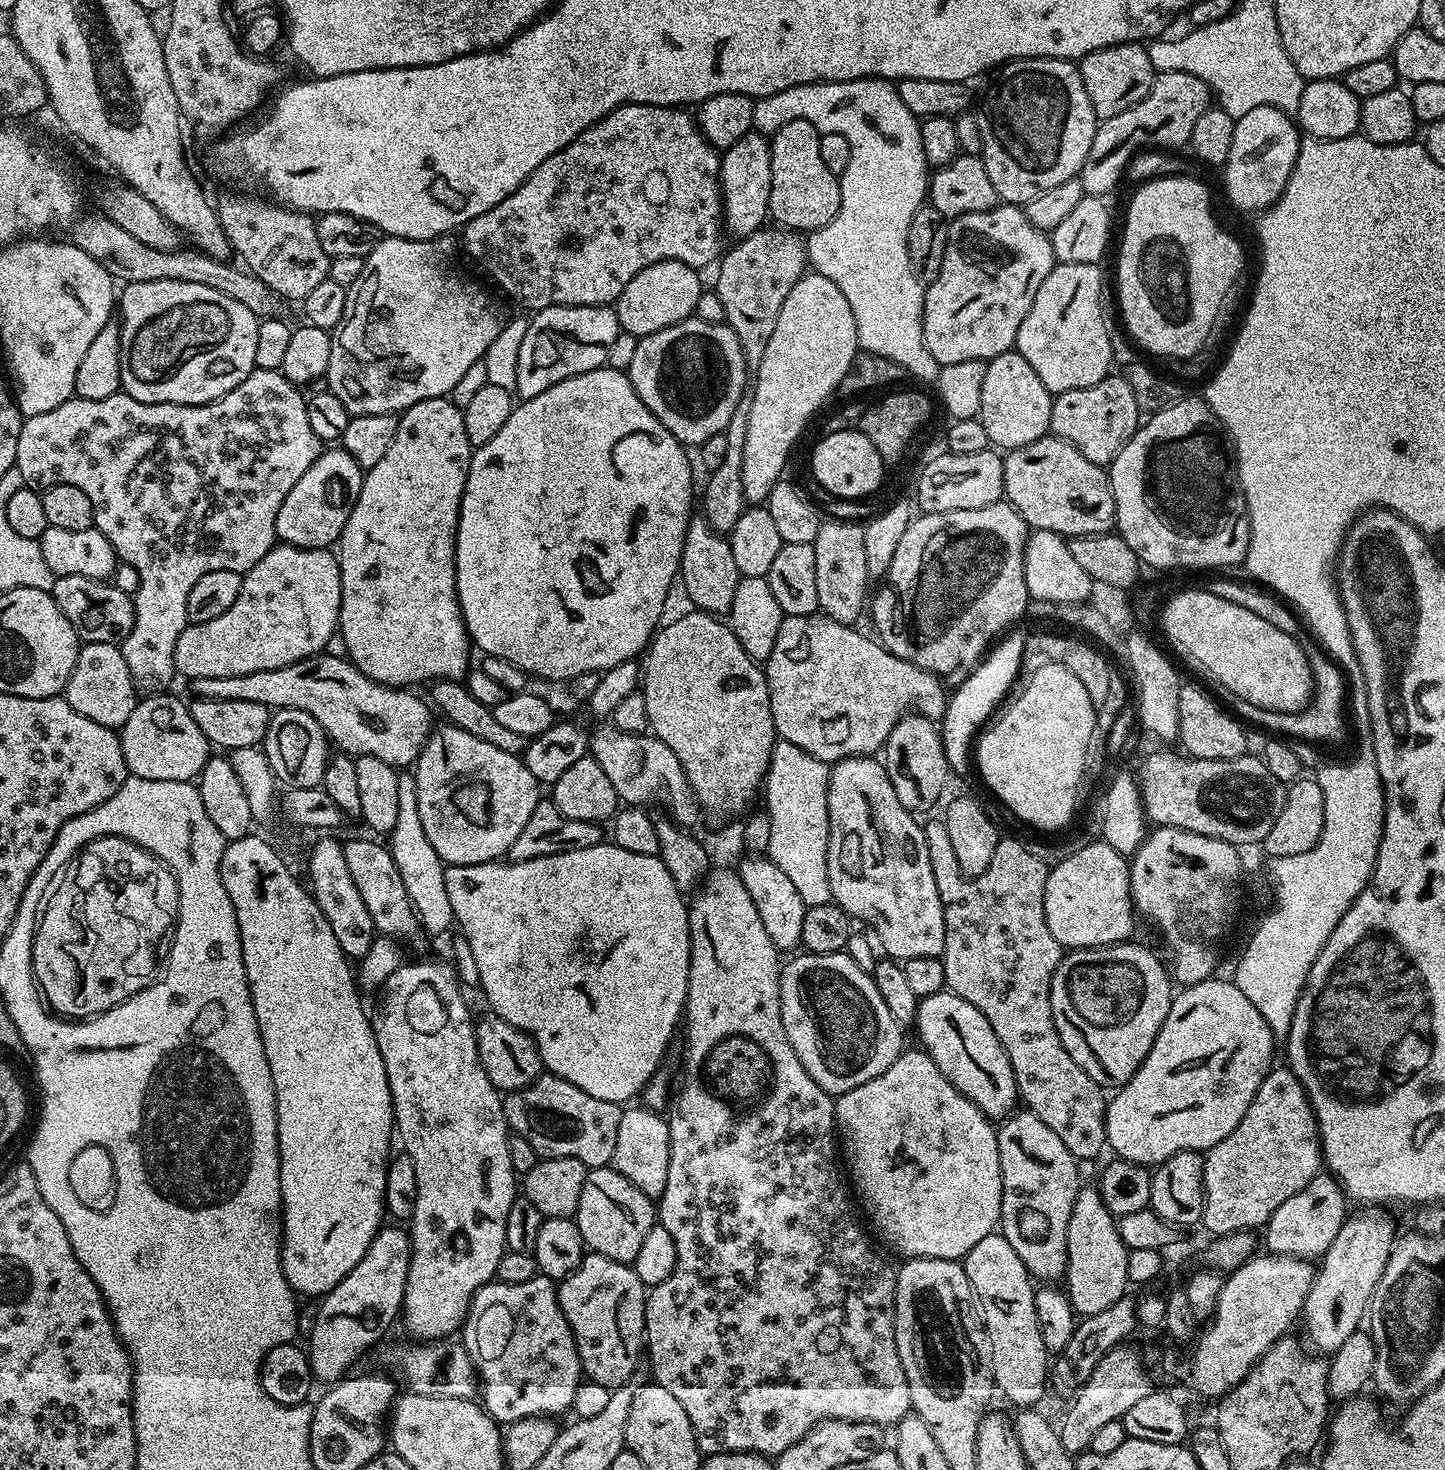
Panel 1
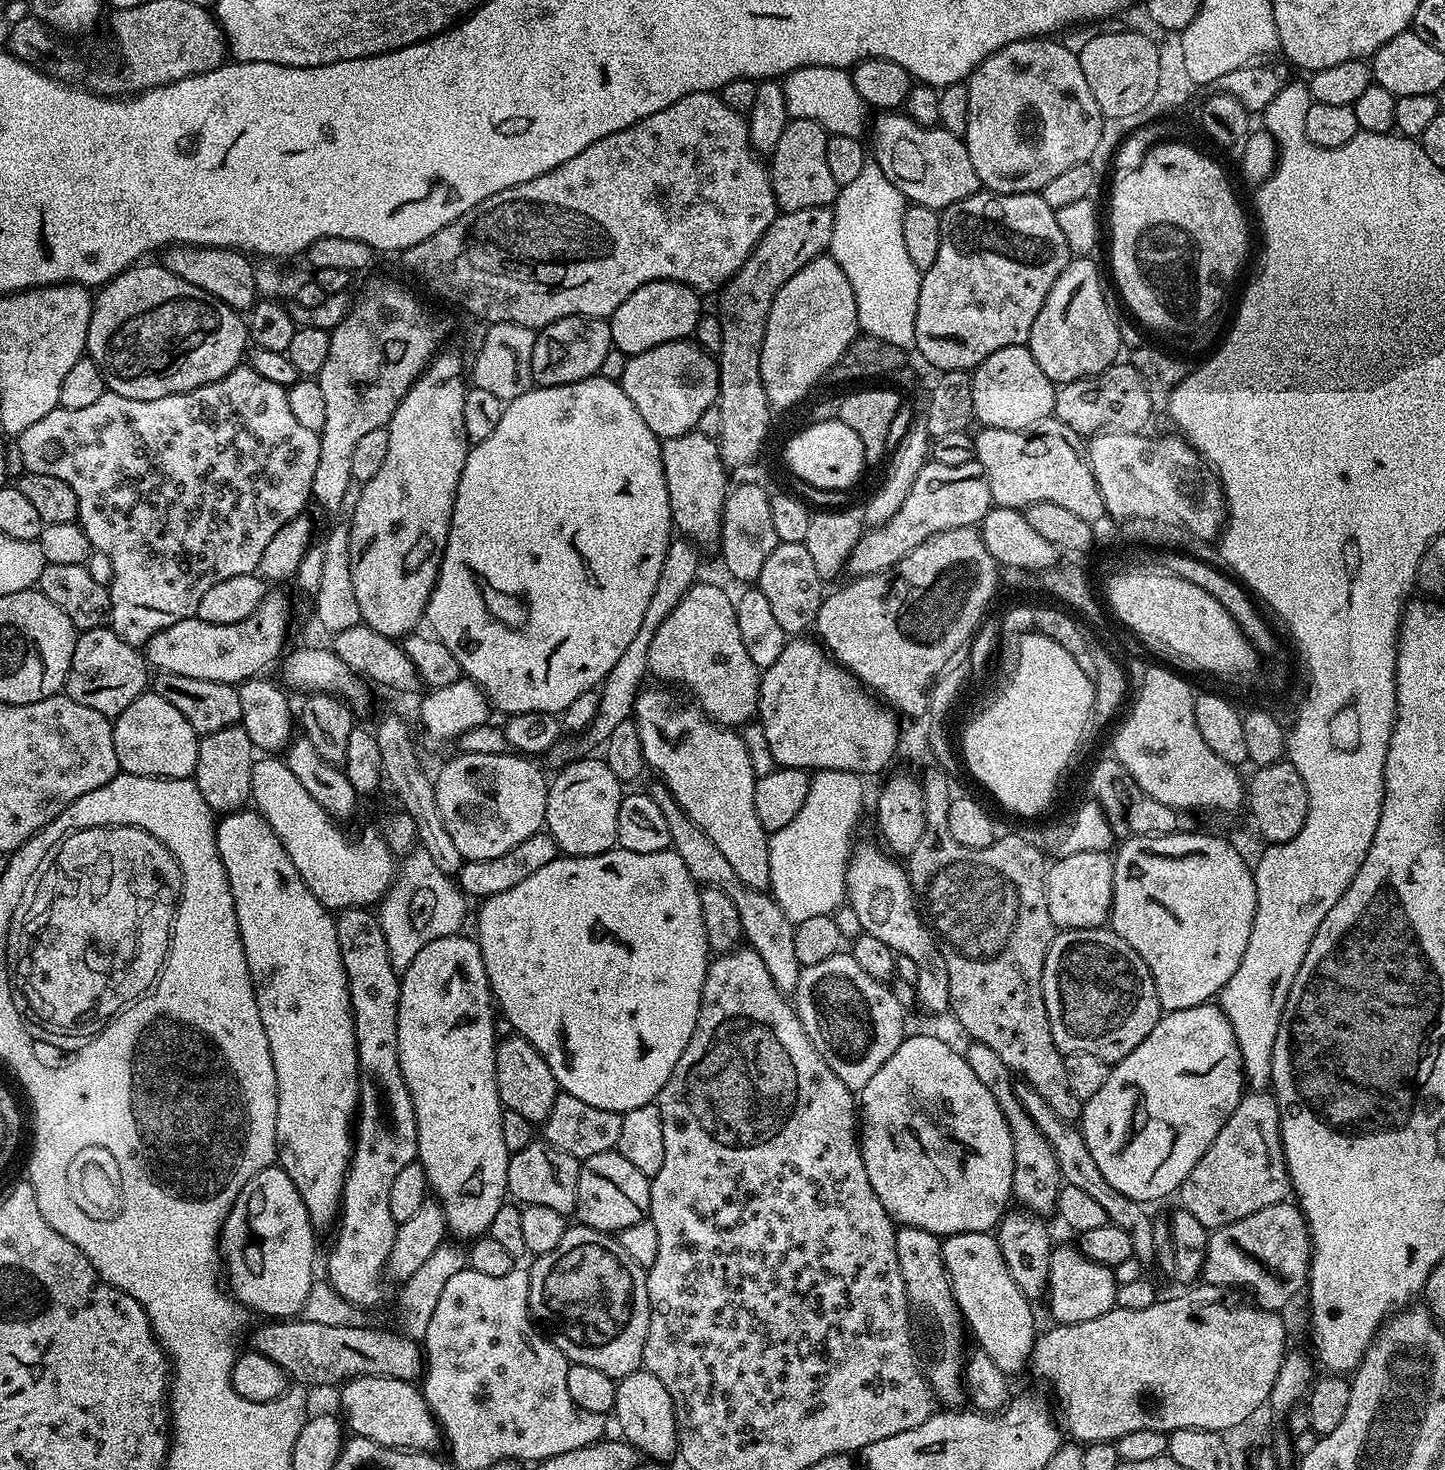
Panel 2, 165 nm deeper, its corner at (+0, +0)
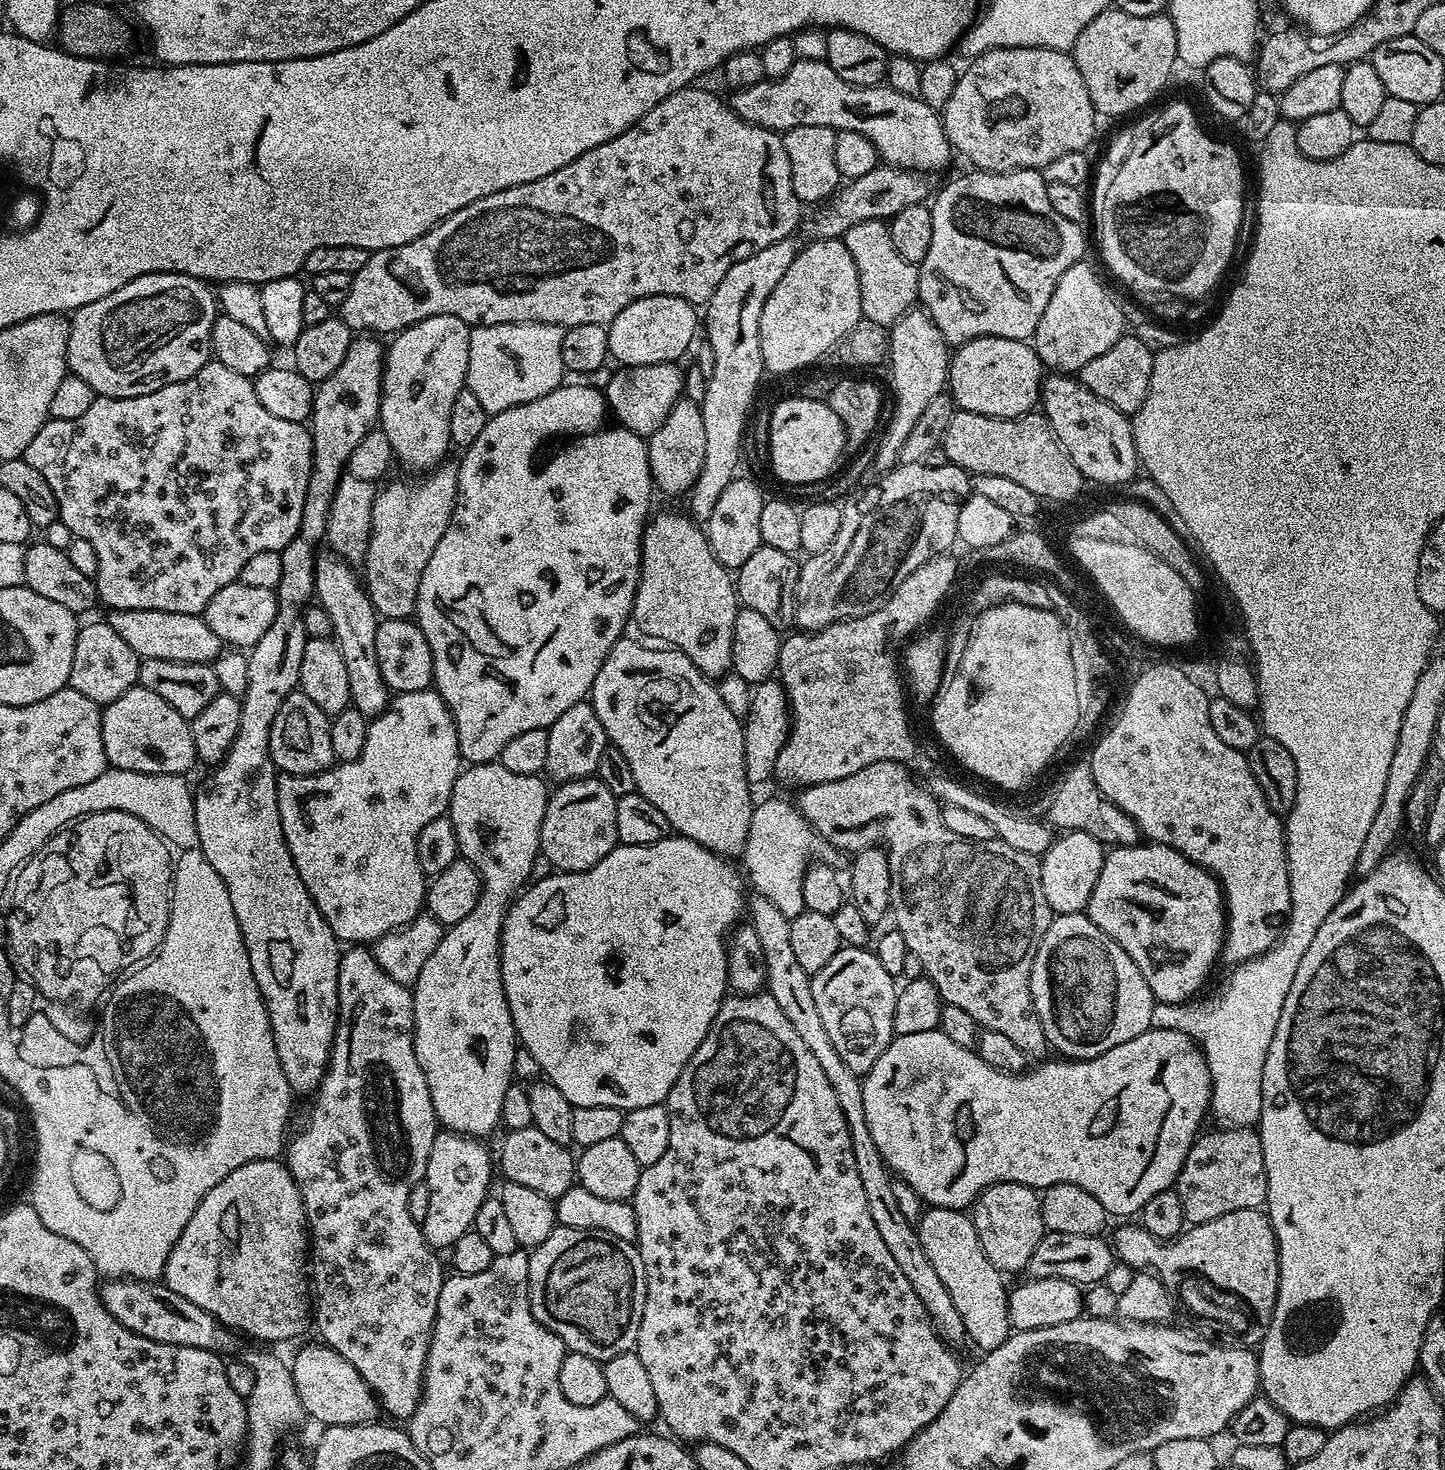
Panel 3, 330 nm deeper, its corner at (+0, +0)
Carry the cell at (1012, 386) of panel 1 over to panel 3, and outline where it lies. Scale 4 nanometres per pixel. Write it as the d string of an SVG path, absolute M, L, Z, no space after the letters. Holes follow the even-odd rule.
M983 336L959 345L948 361L947 391L959 411L990 418L1025 416L1040 404L1042 365L1031 343Z

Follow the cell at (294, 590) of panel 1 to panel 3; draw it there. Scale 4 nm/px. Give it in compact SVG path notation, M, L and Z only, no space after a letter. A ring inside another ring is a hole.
M112 610L106 623L126 641L141 660L166 658L166 662L198 662L212 664L222 651L222 642L205 622L203 615L174 614L166 610Z

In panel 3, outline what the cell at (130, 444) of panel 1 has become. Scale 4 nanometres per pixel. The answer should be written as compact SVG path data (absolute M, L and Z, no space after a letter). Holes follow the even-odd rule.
M212 358L209 359L206 366L202 366L202 370L198 370L198 374L194 374L182 382L174 382L170 386L162 386L162 390L157 392L142 394L138 398L110 398L109 396L102 396L95 400L90 406L90 410L86 410L86 414L82 414L78 418L70 418L69 420L53 420L50 418L44 423L42 430L38 430L38 434L34 434L30 446L26 446L22 459L30 462L30 466L34 466L34 470L38 470L38 474L42 474L42 478L46 478L50 490L54 490L54 498L58 498L59 519L61 522L66 526L70 526L72 535L77 541L85 540L92 547L92 552L96 555L96 572L94 571L96 594L99 603L101 605L105 604L105 609L118 612L122 610L166 610L174 614L199 616L203 613L204 607L210 602L210 598L214 598L214 594L218 594L218 590L222 590L222 586L235 584L239 581L242 566L246 566L246 562L250 562L250 558L254 558L254 554L262 554L263 552L281 553L284 547L298 534L300 523L302 522L302 506L306 500L306 490L310 482L310 474L312 473L312 433L304 424L286 422L286 418L278 418L276 415L270 414L270 410L266 410L266 406L262 406L262 402L258 402L255 383L249 377L238 374L235 370L230 370L228 366L224 366L222 362Z

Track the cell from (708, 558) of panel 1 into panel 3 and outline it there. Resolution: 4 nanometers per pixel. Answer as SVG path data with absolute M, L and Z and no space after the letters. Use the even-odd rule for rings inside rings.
M680 399L674 406L674 410L670 410L666 422L662 422L662 426L658 426L658 430L654 430L654 434L647 437L646 443L648 445L648 461L652 471L653 485L659 491L661 488L668 496L682 495L681 497L683 497L685 494L691 493L694 482L702 470L702 462L706 454L706 433L702 426L702 410L699 403L695 399Z

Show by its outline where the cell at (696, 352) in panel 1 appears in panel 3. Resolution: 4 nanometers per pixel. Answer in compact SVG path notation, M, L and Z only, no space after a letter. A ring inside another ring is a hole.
M679 363L651 364L650 366L620 366L610 378L610 386L602 391L607 407L616 415L615 423L621 428L628 428L635 436L650 437L662 422L674 410L676 403L682 399L680 392L684 388L684 376L680 373Z

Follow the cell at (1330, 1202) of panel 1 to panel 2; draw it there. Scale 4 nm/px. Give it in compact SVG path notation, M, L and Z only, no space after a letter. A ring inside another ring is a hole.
M1291 1201L1275 1203L1263 1210L1256 1210L1239 1219L1238 1222L1228 1223L1222 1228L1215 1229L1208 1237L1202 1280L1205 1284L1215 1284L1224 1288L1244 1286L1255 1297L1255 1303L1263 1311L1281 1311L1299 1291L1303 1291L1307 1283L1308 1263L1311 1260L1311 1240L1308 1223L1299 1207Z

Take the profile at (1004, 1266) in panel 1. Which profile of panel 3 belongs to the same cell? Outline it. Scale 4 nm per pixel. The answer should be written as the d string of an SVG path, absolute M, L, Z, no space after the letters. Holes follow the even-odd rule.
M929 1207L921 1216L920 1223L915 1225L915 1229L922 1242L922 1250L926 1250L926 1258L930 1258L938 1278L942 1278L950 1298L954 1298L954 1306L958 1306L962 1326L966 1326L967 1339L973 1340L980 1350L1002 1346L1002 1342L1006 1342L1006 1338L1013 1331L1008 1313L1009 1289L1004 1288L1005 1277L992 1265L990 1258L986 1258L986 1250L982 1250L982 1242L978 1242L978 1230L974 1230L971 1215L958 1208Z

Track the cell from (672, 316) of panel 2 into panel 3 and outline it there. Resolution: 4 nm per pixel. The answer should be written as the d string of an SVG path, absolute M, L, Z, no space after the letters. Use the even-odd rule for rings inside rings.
M647 296L638 298L615 316L608 329L608 354L620 366L650 366L671 364L693 347L692 339L698 336L698 312L690 302L673 296Z

